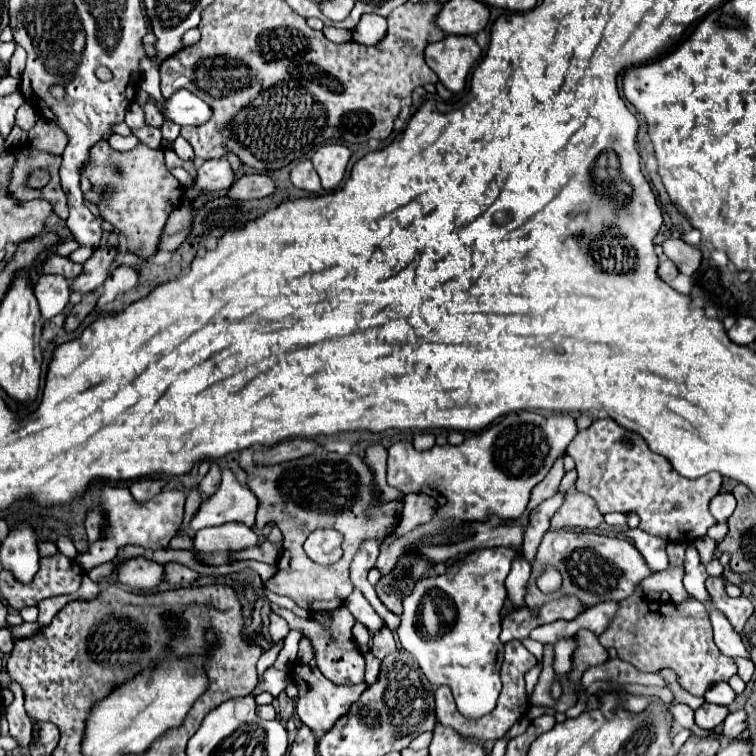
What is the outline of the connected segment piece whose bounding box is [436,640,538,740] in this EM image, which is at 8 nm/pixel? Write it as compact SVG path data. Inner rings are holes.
M518 640L508 642L506 644L506 652L504 652L504 662L502 662L502 684L504 686L502 686L502 692L500 692L500 698L498 698L496 708L488 716L482 716L482 718L466 718L466 716L462 716L458 712L450 688L448 686L440 686L436 690L436 718L438 718L438 722L440 724L446 724L446 726L452 726L464 738L470 738L470 740L497 740L503 738L504 734L522 718L522 714L528 708L528 700L526 700L526 692L524 692L524 674L532 666L536 666L536 662L538 660Z

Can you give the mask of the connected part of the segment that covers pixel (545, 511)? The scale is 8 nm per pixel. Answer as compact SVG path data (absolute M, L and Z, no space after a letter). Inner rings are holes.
M556 492L552 498L548 498L546 502L542 502L540 506L536 506L530 512L530 522L524 530L524 542L522 542L522 550L524 550L524 556L528 562L532 562L534 554L536 554L536 546L540 544L540 538L550 528L550 518L558 510L560 498L564 498L564 494Z

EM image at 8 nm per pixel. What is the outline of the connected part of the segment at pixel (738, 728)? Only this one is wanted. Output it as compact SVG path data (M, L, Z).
M736 710L736 712L728 714L728 718L724 720L724 736L728 736L728 738L738 736L746 728L748 728L748 714L746 714L746 710Z

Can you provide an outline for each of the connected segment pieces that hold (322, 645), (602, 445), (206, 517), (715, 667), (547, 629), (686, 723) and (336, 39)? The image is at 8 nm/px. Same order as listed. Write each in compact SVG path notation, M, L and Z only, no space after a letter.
M270 604L272 612L280 614L286 618L286 622L290 624L290 628L302 628L304 636L312 640L312 646L316 648L316 666L320 668L320 672L326 674L328 680L332 680L334 684L360 684L364 682L364 656L358 650L354 638L352 638L352 626L354 626L354 618L348 612L346 606L336 608L334 612L330 612L330 624L320 624L318 620L306 620L294 616L290 610L284 610L276 604Z
M600 418L588 430L582 430L568 446L566 454L576 462L576 490L592 496L602 514L636 512L644 532L666 542L682 544L702 538L706 530L716 524L708 504L720 492L722 476L718 472L710 472L696 480L682 478L672 470L666 458L648 448L640 434L622 428L612 418Z
M222 468L222 484L210 500L202 502L196 518L192 520L192 530L222 526L228 522L240 522L248 528L254 528L256 508L256 496L242 486L228 468Z
M640 584L632 596L618 602L616 616L604 634L598 636L598 640L606 650L614 648L620 660L630 662L640 672L670 668L676 674L678 684L694 696L702 696L712 684L728 680L738 670L734 658L724 656L714 644L710 614L702 602L698 602L694 596L688 596L680 604L648 600Z
M558 620L558 622L552 622L552 624L546 624L546 626L540 626L536 630L530 632L530 638L542 642L542 644L554 644L556 640L564 638L564 636L574 636L578 632L578 624L576 620L572 622L564 622L564 620Z
M684 703L671 704L670 711L674 717L675 724L679 728L689 729L693 734L700 737L707 737L715 732L714 730L699 728L694 720L694 711Z
M324 27L322 29L326 38L336 44L348 42L352 39L352 31L345 29L338 29L334 27Z

